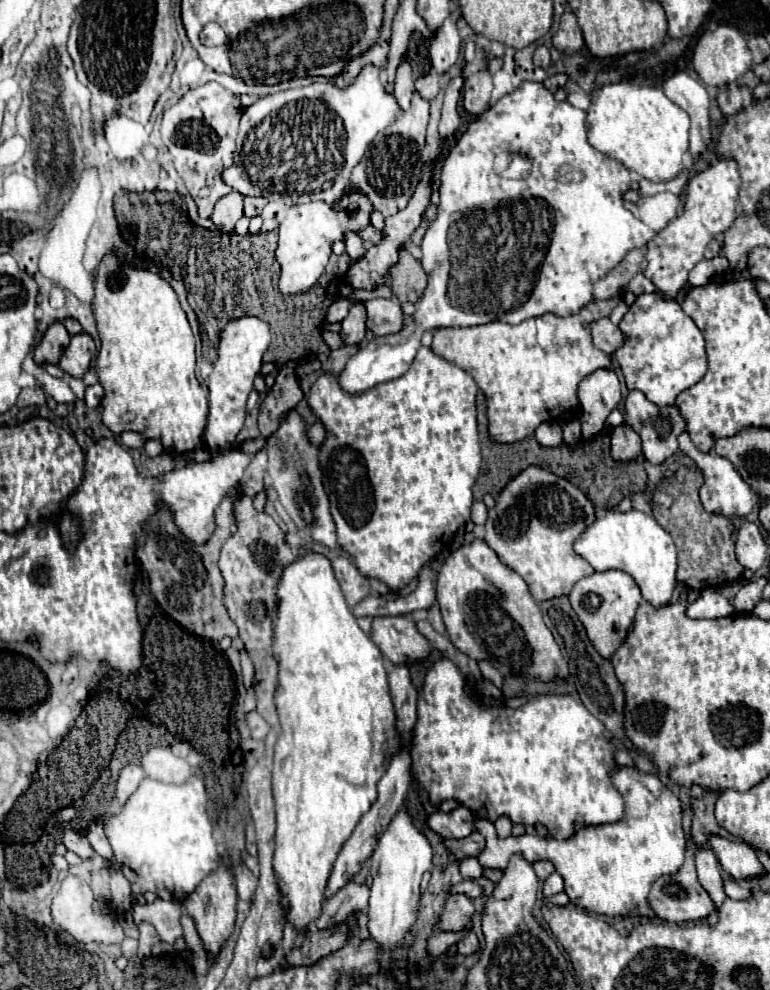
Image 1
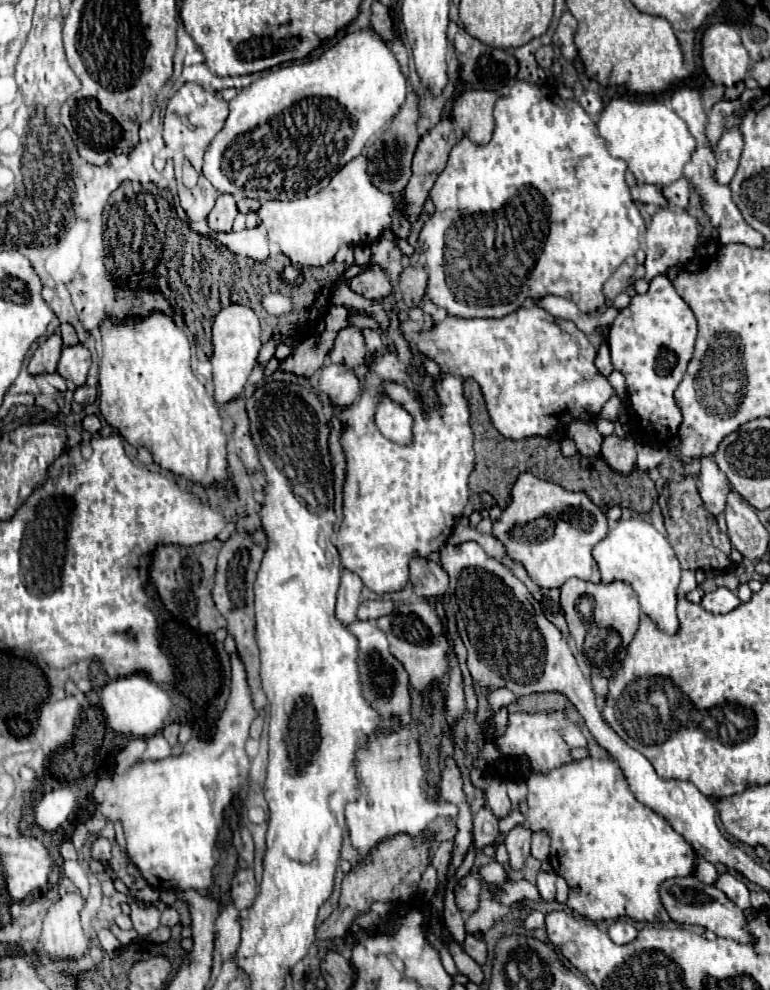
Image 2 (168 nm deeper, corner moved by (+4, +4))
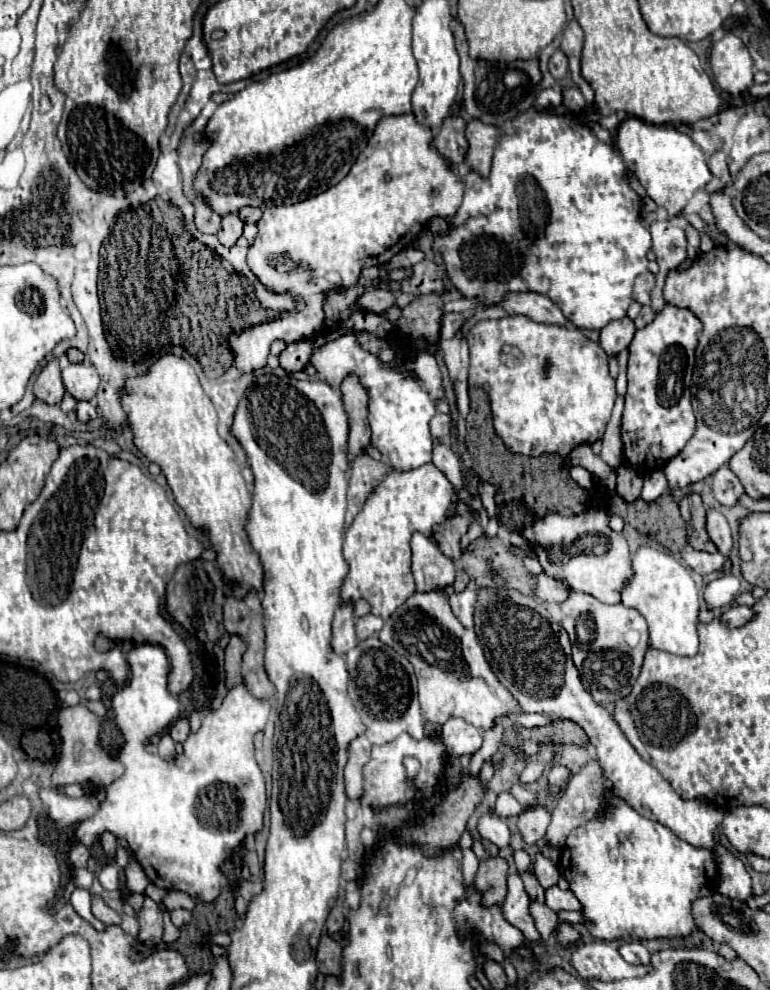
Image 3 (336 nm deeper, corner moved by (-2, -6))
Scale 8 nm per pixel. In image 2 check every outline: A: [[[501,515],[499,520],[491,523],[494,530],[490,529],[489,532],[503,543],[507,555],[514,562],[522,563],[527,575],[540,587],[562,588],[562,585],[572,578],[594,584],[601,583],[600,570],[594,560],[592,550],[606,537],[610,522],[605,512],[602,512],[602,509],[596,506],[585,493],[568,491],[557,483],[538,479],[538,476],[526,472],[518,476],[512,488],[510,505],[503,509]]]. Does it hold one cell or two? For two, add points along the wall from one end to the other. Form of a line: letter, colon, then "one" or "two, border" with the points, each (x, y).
A: one

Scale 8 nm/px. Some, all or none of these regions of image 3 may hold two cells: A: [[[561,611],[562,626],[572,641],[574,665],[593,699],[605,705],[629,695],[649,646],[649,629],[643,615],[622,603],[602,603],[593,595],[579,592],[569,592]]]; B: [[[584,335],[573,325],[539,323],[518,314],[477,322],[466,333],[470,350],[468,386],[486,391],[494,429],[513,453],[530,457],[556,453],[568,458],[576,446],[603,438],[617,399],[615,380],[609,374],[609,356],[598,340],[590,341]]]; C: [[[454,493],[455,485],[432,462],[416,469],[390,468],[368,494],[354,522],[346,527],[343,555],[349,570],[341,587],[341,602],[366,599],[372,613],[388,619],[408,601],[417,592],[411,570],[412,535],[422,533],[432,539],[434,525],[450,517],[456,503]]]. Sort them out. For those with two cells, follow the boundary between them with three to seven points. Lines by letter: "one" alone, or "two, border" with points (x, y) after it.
A: one
B: one
C: one

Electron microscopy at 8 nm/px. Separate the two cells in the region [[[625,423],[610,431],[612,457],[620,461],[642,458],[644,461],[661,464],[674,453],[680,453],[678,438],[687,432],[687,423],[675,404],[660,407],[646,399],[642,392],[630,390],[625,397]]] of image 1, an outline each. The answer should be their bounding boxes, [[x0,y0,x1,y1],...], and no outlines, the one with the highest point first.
[[625,390,687,464],[610,422,642,461]]

